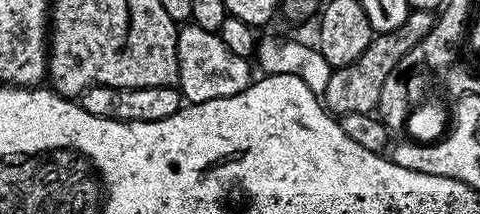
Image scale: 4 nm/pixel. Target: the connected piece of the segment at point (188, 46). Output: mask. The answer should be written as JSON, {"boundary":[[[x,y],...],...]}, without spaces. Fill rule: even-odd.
{"boundary":[[[192,22],[178,27],[177,61],[179,62],[177,84],[181,89],[182,97],[190,104],[211,102],[211,98],[234,96],[251,82],[250,61],[239,58],[239,54],[231,54],[231,50],[223,46],[218,33],[203,30]]]}

